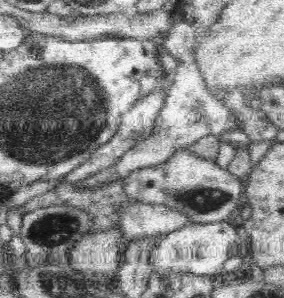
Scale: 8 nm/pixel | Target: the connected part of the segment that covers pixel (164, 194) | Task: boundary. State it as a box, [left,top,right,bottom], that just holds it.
[122,149,245,224]

